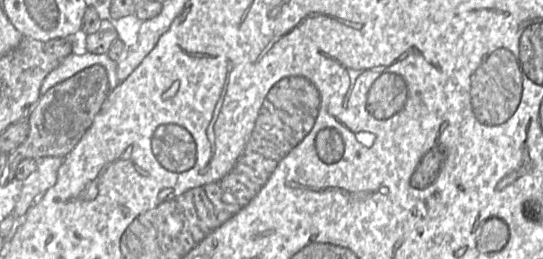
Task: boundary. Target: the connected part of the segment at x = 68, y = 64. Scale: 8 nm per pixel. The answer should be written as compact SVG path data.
M87 52L84 55L70 54L68 57L61 60L61 63L44 79L40 88L40 97L55 85L95 64L101 65L106 69L110 90L114 89L118 83L120 83L117 78L114 60L109 58L107 54L93 54Z

